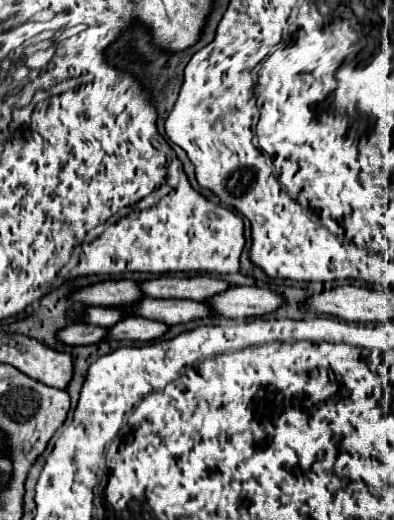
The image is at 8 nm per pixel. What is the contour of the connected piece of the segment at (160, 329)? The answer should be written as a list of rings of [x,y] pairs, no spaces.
[[[125,318],[117,322],[117,326],[109,328],[109,334],[105,340],[129,340],[129,342],[149,342],[159,336],[163,336],[167,330],[167,324],[155,322],[155,320],[145,320],[145,318]]]

